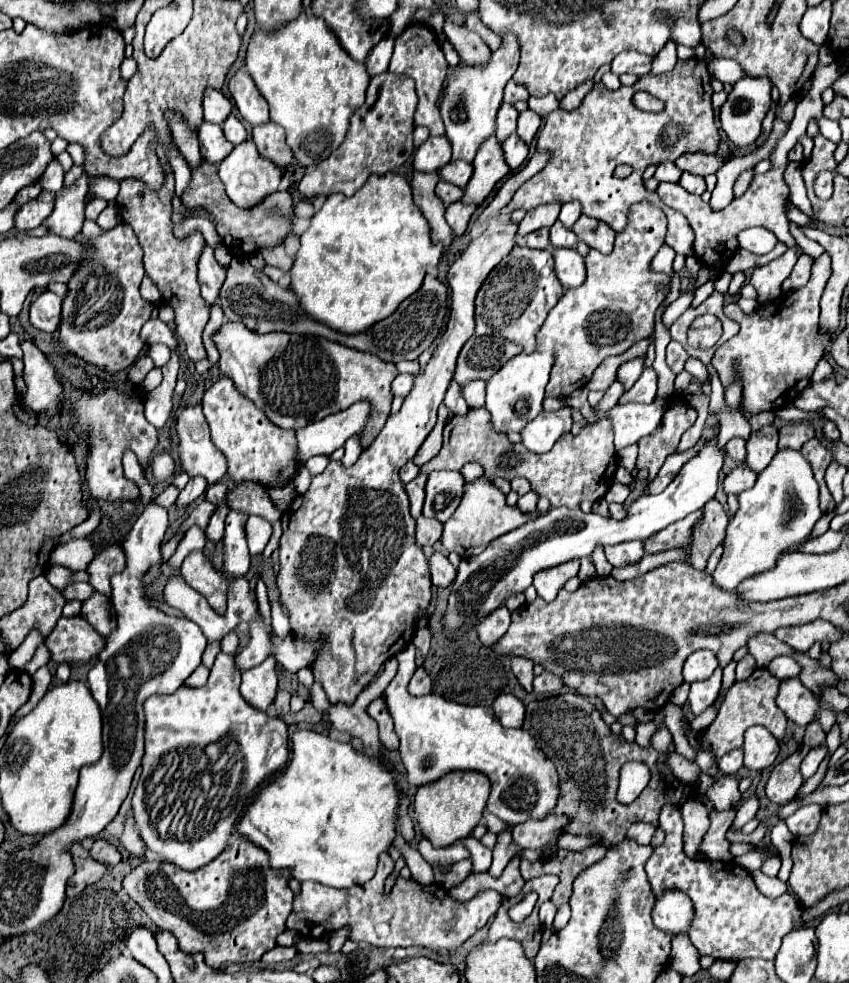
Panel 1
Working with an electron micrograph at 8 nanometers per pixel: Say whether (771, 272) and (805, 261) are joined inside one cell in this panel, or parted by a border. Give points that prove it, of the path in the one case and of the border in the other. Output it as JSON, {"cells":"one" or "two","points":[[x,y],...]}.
{"cells":"two","points":[[783,293],[781,290],[782,283],[794,270],[799,256]]}

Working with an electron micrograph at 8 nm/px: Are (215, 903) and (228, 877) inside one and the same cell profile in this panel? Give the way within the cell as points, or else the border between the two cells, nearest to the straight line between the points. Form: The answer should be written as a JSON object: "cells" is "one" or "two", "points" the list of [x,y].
{"cells":"one","points":[[222,888]]}

